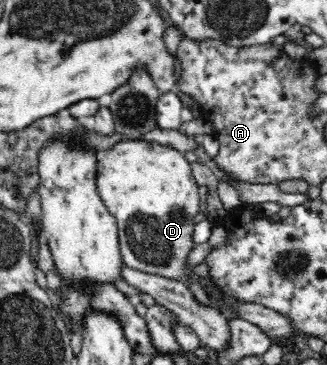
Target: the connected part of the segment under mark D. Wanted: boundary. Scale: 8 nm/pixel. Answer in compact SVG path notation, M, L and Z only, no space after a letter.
M123 140L103 153L96 165L97 193L109 213L116 218L125 267L189 285L195 268L189 263L189 253L197 246L196 234L193 233L197 222L193 220L201 210L197 189L199 185L191 173L191 165L184 153L155 142Z

